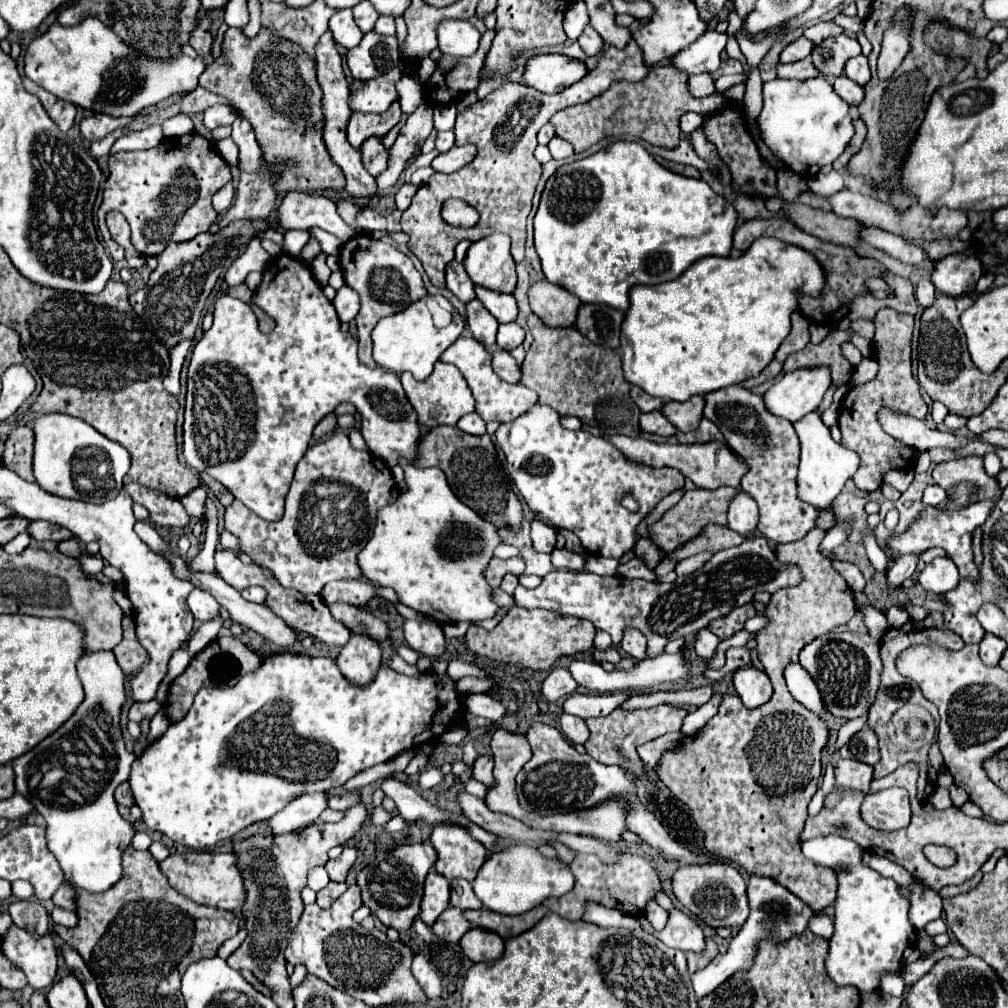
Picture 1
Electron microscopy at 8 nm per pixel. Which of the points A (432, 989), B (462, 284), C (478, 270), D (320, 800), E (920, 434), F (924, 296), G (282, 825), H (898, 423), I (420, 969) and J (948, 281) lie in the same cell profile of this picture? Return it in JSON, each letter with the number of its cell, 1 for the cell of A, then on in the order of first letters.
{"A":1,"B":2,"C":3,"D":4,"E":5,"F":6,"G":4,"H":5,"I":1,"J":7}

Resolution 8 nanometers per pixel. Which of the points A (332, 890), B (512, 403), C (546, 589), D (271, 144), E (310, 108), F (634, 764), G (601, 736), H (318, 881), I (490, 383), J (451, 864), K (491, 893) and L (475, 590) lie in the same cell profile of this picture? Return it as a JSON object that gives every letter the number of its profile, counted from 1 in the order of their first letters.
{"A":1,"B":2,"C":3,"D":4,"E":4,"F":5,"G":5,"H":6,"I":2,"J":7,"K":8,"L":9}

